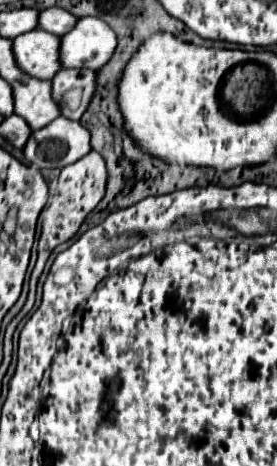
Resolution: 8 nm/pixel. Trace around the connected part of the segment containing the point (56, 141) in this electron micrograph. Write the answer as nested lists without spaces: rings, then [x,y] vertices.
[[[57,117],[47,127],[33,131],[23,155],[35,169],[61,169],[89,153],[89,131],[79,121]]]

